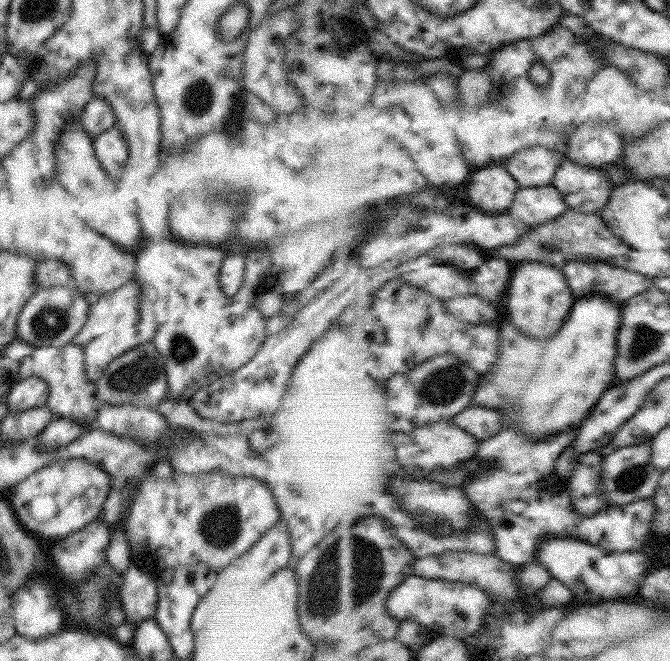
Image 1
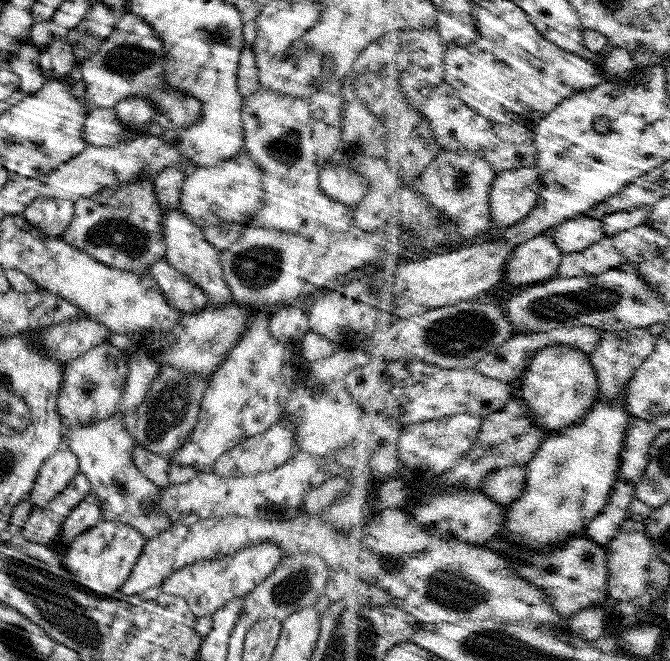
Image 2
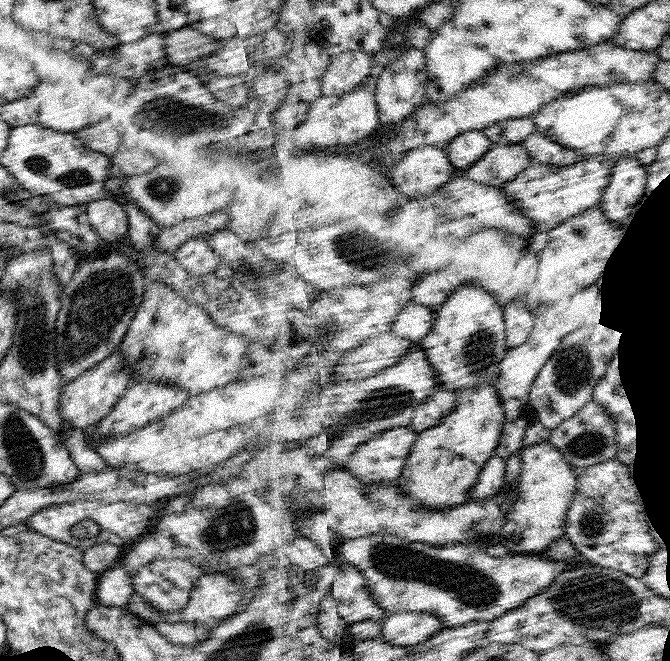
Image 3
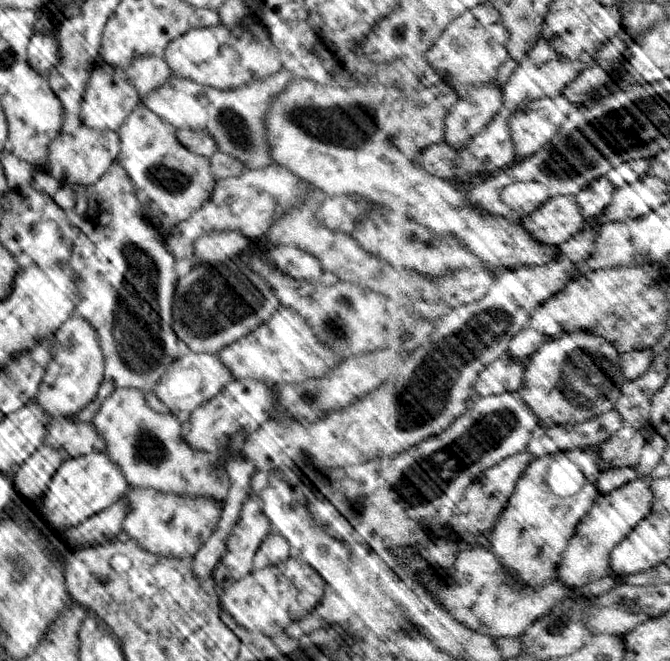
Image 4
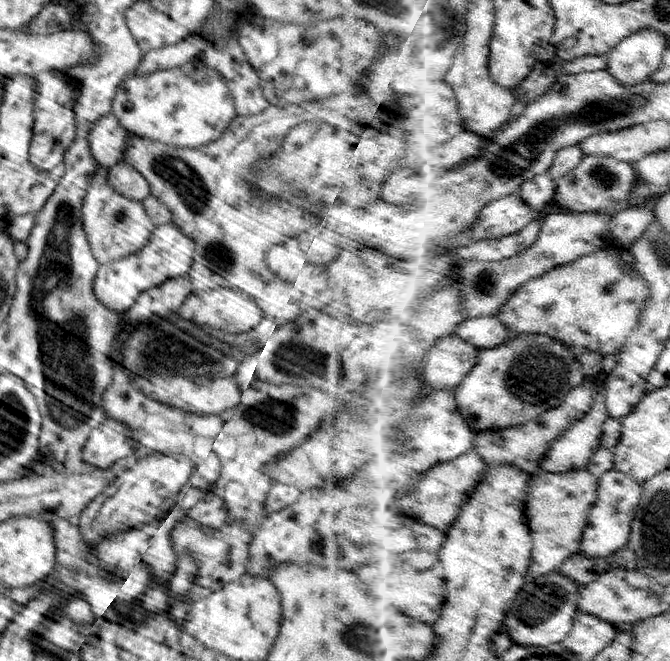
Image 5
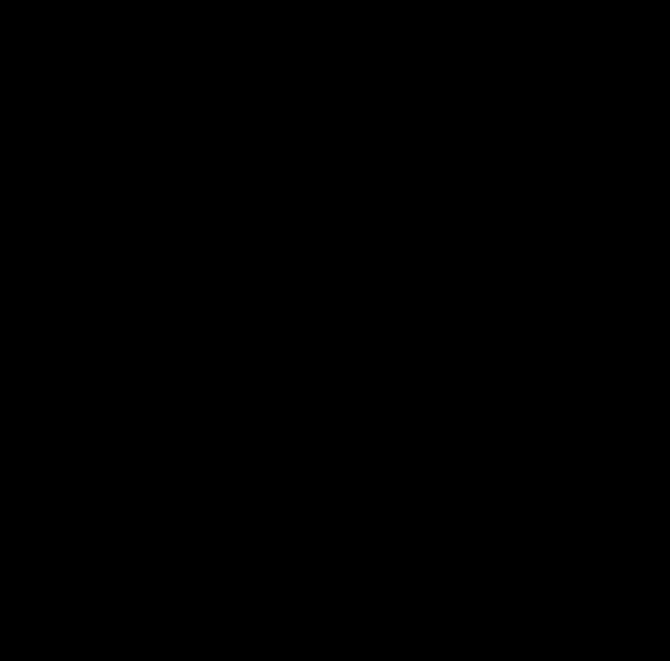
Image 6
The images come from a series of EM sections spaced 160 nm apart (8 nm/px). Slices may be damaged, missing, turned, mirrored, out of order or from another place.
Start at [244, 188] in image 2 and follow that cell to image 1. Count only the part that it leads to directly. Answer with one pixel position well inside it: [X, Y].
[112, 149]

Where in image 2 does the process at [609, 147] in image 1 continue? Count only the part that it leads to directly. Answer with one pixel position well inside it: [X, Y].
[623, 221]

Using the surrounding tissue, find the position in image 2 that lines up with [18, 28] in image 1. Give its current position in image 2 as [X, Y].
[91, 83]

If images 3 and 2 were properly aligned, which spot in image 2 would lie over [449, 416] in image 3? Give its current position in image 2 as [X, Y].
[540, 492]

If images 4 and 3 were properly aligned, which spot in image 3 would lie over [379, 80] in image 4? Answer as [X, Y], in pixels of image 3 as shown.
[272, 45]

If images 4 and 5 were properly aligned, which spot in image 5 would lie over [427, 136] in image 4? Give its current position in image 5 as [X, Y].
[376, 156]

